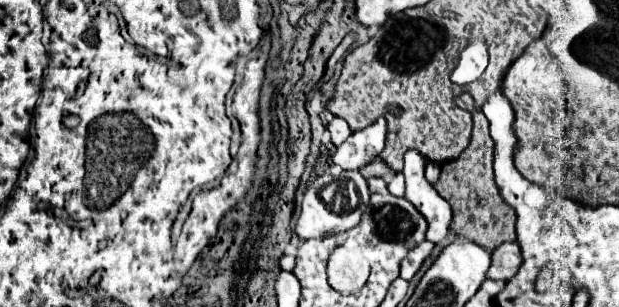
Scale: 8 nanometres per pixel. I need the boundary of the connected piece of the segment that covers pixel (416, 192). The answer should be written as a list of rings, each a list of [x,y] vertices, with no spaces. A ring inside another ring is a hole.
[[[416,149],[406,151],[404,155],[404,177],[406,177],[406,199],[426,217],[428,233],[426,239],[440,243],[450,233],[452,209],[446,199],[428,183],[424,177],[426,159],[416,153]]]

